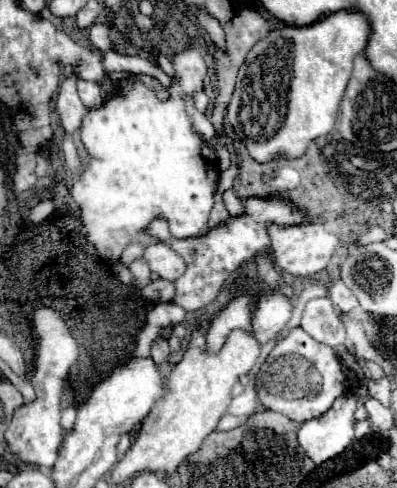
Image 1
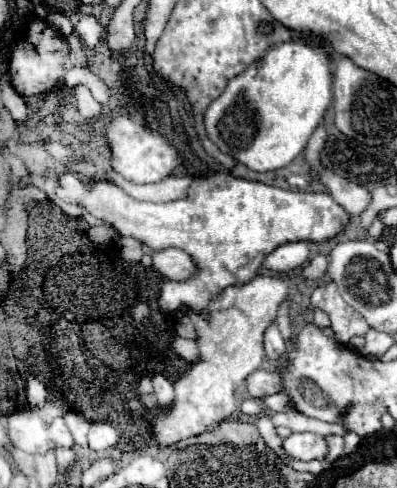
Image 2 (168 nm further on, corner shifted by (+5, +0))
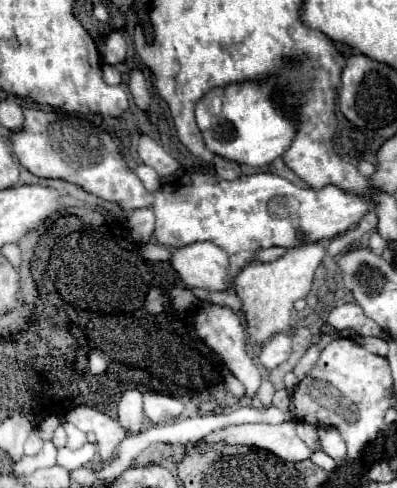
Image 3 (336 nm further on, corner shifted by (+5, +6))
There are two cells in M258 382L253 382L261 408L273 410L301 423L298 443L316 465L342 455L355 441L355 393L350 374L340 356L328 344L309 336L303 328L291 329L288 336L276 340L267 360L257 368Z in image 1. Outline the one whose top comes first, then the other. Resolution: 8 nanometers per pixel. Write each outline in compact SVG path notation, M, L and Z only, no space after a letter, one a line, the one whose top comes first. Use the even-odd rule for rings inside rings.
M303 328L291 329L288 336L276 340L267 360L257 368L258 382L253 382L261 408L288 416L294 422L304 423L320 418L330 410L341 395L352 392L353 382L340 356L328 344L309 336Z
M349 392L341 395L328 412L325 412L320 418L314 418L301 423L300 429L297 432L298 443L308 458L316 465L321 465L324 462L342 455L346 448L352 445L355 441L355 424L354 412L356 408L355 393Z

